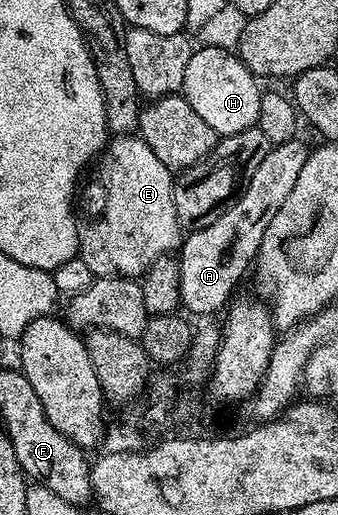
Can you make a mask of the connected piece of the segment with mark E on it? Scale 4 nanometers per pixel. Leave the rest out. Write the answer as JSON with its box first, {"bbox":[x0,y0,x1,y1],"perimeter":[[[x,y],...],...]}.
{"bbox":[79,133,183,277],"perimeter":[[[133,133],[110,138],[104,159],[105,208],[94,227],[80,232],[79,258],[87,261],[94,277],[105,277],[110,273],[140,277],[151,261],[176,252],[183,242],[183,228],[175,213],[175,175]]]}

